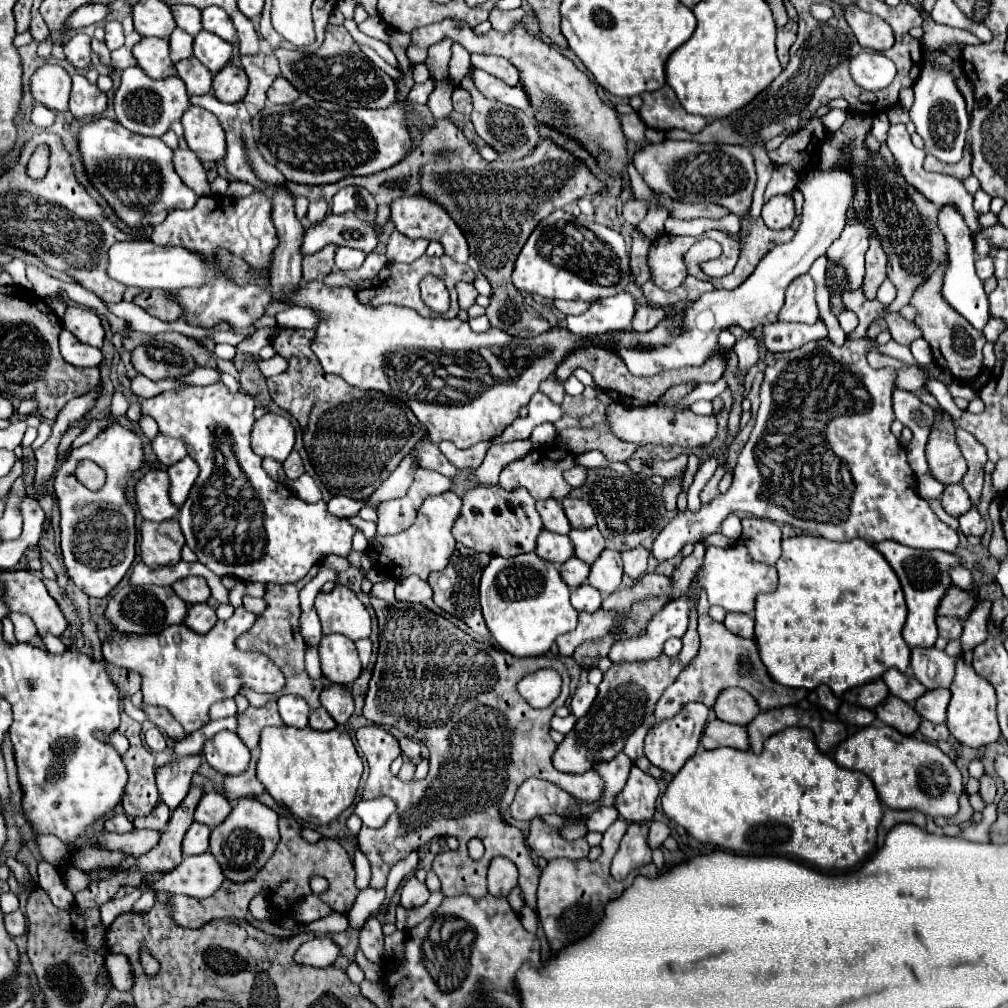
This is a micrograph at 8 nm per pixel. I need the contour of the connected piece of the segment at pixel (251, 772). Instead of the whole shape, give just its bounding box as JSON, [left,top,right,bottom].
[225,758,263,800]

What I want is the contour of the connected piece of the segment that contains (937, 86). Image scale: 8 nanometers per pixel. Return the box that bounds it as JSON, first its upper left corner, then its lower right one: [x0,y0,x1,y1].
[909,62,969,164]

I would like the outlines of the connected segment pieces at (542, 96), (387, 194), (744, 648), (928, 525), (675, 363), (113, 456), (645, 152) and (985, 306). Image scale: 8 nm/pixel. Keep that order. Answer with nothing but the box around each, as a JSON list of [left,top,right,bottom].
[[407,20,627,176],[286,80,607,338],[649,614,797,726],[651,337,959,564],[609,170,853,438],[53,424,143,598],[633,140,755,214],[939,208,989,328]]

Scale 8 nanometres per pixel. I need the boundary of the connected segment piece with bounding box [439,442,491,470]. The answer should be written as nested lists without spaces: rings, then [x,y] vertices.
[[[441,442],[439,444],[439,448],[441,448],[441,452],[445,454],[445,458],[453,464],[453,466],[457,466],[457,468],[477,468],[479,464],[481,464],[481,460],[483,460],[483,456],[485,456],[485,452],[489,450],[489,442],[481,442],[481,444],[475,444],[475,446],[471,446],[471,448],[467,448],[467,450],[459,450],[459,448],[455,448],[451,442]]]

